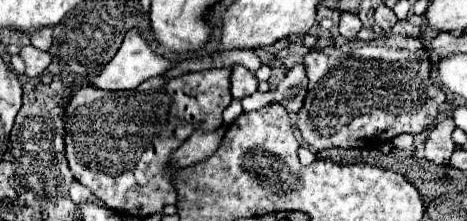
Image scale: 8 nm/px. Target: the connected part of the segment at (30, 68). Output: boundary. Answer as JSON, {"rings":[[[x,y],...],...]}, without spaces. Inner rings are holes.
{"rings":[[[31,45],[21,47],[19,57],[21,57],[21,59],[25,61],[25,65],[27,65],[27,69],[25,69],[25,75],[27,75],[27,77],[37,77],[37,75],[39,75],[41,71],[45,71],[45,69],[49,67],[49,63],[51,63],[51,55],[49,55],[49,53],[39,51],[39,49],[31,47]]]}

